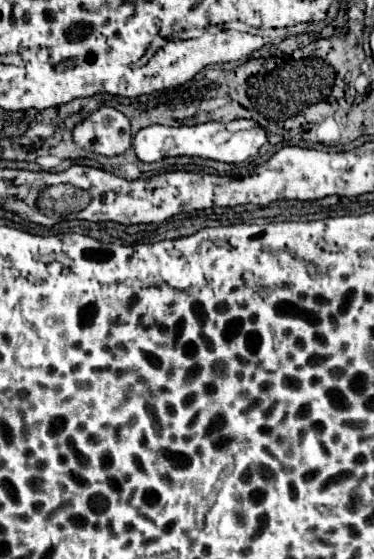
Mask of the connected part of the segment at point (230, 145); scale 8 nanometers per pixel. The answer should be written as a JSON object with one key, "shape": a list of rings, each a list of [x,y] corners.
{"shape":[[[235,119],[229,123],[201,123],[201,125],[181,125],[181,127],[167,127],[167,125],[149,125],[143,127],[135,139],[133,149],[141,161],[153,163],[163,157],[177,157],[177,155],[191,155],[191,157],[207,157],[225,163],[241,163],[253,155],[257,155],[259,147],[267,143],[265,129],[253,119]]]}

